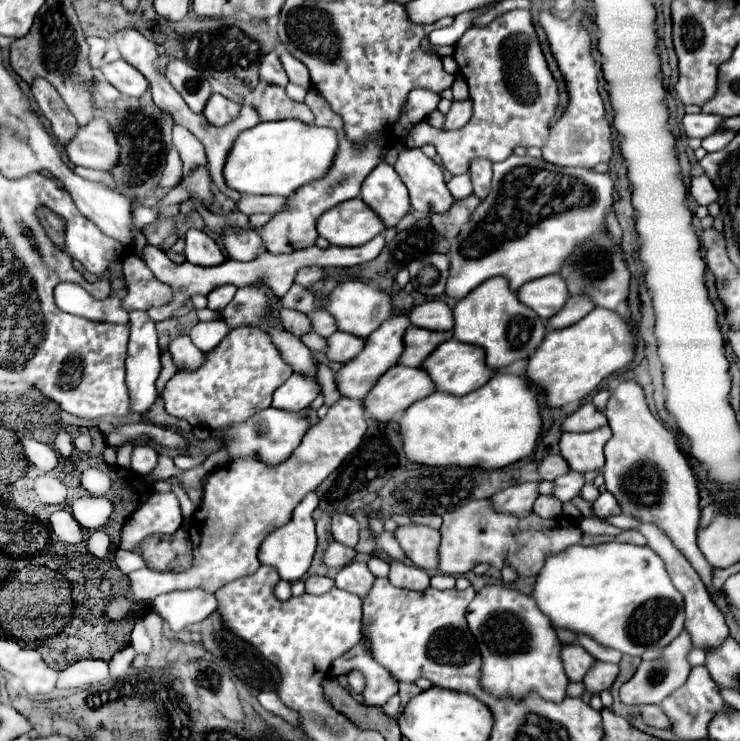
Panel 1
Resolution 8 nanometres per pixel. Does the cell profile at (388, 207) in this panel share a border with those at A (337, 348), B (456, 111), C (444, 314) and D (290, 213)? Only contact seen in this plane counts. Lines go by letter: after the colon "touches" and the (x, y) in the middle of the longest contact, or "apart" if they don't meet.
A: apart
B: apart
C: apart
D: touches (368, 175)

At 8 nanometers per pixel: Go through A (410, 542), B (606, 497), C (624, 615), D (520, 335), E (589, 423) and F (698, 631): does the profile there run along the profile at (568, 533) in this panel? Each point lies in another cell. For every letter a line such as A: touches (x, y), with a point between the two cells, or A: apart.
A: touches (439, 548)
B: apart
C: touches (564, 549)
D: apart
E: apart
F: touches (644, 537)

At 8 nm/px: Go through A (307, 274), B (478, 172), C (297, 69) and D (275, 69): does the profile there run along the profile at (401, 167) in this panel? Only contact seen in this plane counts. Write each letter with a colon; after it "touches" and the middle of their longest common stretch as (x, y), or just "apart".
A: apart
B: apart
C: apart
D: apart

